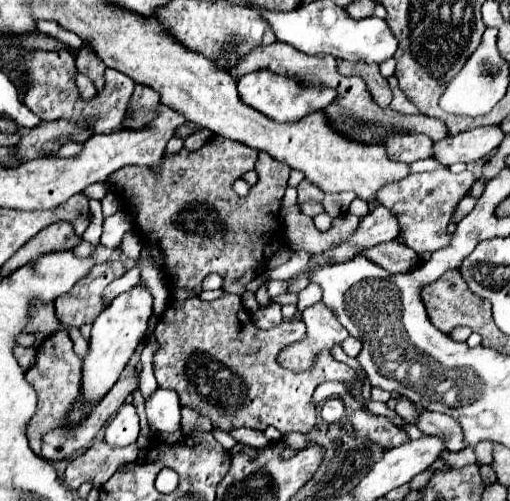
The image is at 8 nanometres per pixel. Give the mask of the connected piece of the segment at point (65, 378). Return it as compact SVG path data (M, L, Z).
M63 328L57 334L49 336L37 348L37 362L33 364L31 370L25 372L25 380L29 380L29 384L33 384L33 388L37 392L37 412L31 416L31 420L25 428L29 448L35 454L41 452L41 436L45 432L61 426L65 414L69 412L69 408L77 400L77 392L81 390L81 358L73 356L71 350L73 350L73 344L71 344L65 328Z

